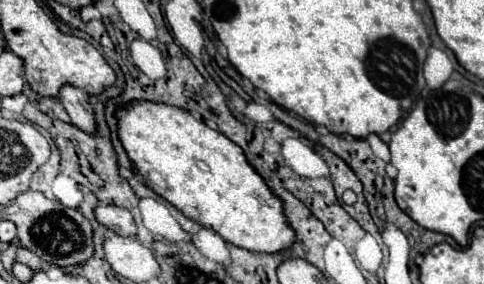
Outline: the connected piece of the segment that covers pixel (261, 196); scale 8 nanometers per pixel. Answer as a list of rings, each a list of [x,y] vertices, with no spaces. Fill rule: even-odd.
[[[134,101],[118,111],[118,135],[138,173],[188,219],[252,253],[280,253],[294,245],[296,231],[284,215],[282,199],[272,193],[236,143],[194,119],[188,111]],[[152,173],[160,175],[164,185],[154,185]]]

